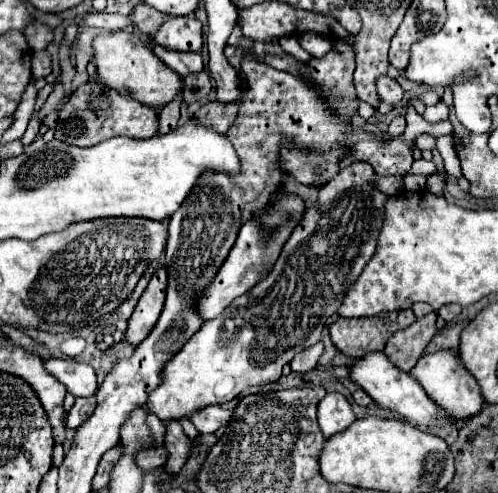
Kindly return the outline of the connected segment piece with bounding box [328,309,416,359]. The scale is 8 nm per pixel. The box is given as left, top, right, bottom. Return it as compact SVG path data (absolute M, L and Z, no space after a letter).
M404 309L382 313L376 317L340 317L328 329L330 339L338 351L352 359L362 359L368 353L382 351L388 337L392 337L394 331L408 327L412 321L416 321L412 309Z

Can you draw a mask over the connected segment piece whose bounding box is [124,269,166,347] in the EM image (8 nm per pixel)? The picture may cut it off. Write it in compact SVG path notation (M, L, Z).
M158 269L148 283L146 291L142 293L126 329L126 341L132 347L138 347L154 329L162 307L164 307L164 297L166 297L166 269Z

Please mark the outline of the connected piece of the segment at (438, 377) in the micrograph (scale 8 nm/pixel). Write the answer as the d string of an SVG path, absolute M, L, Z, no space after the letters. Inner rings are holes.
M436 351L436 353L424 353L410 375L424 387L424 391L438 403L442 409L446 409L454 419L466 419L476 415L482 409L482 395L480 387L476 385L476 379L466 371L466 367L458 361L458 357L452 351Z

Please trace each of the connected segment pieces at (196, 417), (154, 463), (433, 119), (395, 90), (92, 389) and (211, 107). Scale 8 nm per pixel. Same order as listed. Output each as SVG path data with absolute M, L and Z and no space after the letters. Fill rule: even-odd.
M208 405L204 409L198 409L190 415L190 421L194 423L194 427L200 433L216 433L218 427L226 425L226 421L230 421L232 417L232 409L222 409L216 405Z
M150 447L150 449L142 449L134 455L134 461L136 465L142 469L142 471L148 471L148 469L154 469L154 467L162 467L166 463L166 457L168 457L168 451L164 447Z
M440 101L438 105L432 105L432 107L426 107L424 115L422 115L428 123L438 123L438 121L444 121L448 119L448 107Z
M382 75L376 79L376 91L378 91L380 101L384 101L384 103L400 103L404 97L402 87L388 75Z
M46 359L44 369L54 375L74 397L92 397L98 389L96 373L90 365L72 359Z
M210 101L196 111L196 117L200 117L200 121L204 123L210 123L220 133L226 133L226 129L230 129L232 123L236 121L238 107L240 107L240 101L234 101L234 103Z

